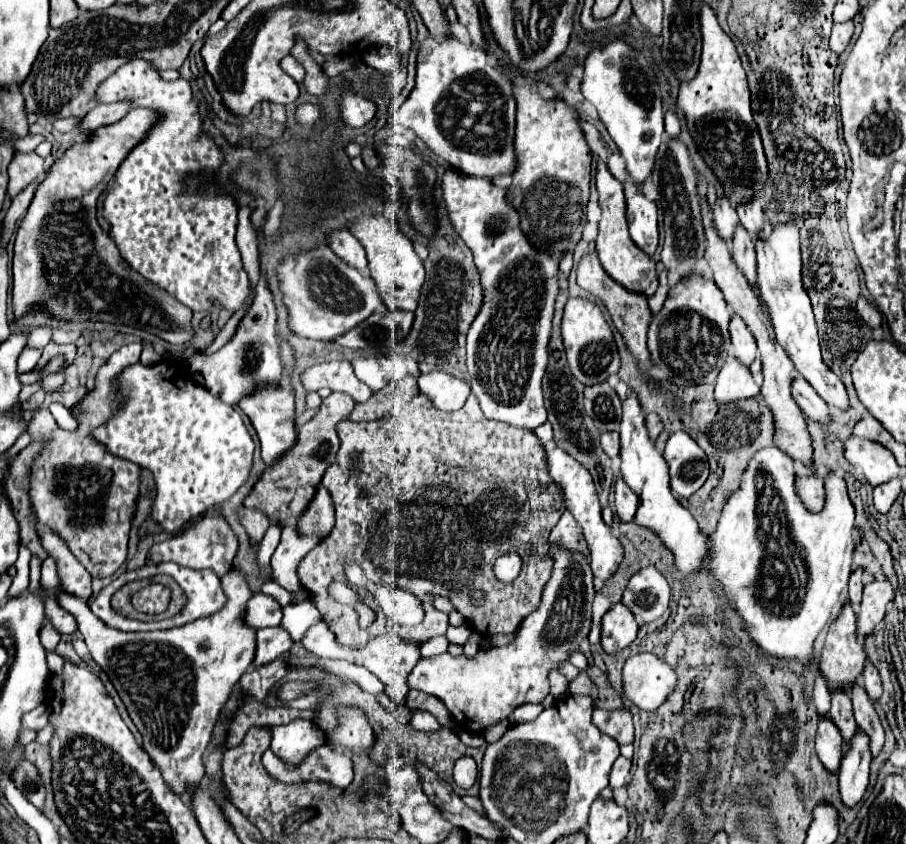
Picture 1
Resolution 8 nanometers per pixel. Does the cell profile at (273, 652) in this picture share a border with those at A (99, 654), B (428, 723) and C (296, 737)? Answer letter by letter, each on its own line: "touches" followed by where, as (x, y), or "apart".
A: touches (255, 648)
B: apart
C: apart

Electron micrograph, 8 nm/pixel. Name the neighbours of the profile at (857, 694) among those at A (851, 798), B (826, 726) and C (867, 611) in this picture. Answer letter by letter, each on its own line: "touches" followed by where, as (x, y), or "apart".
A: touches (868, 739)
B: apart
C: apart

